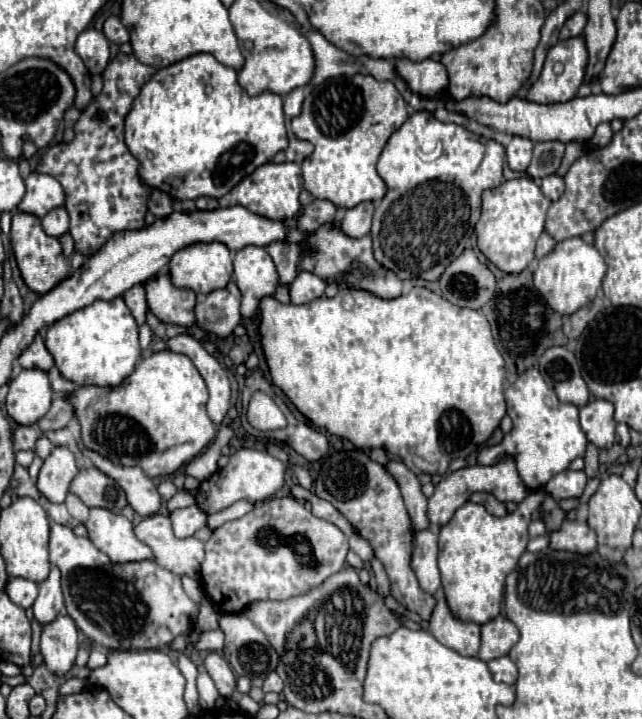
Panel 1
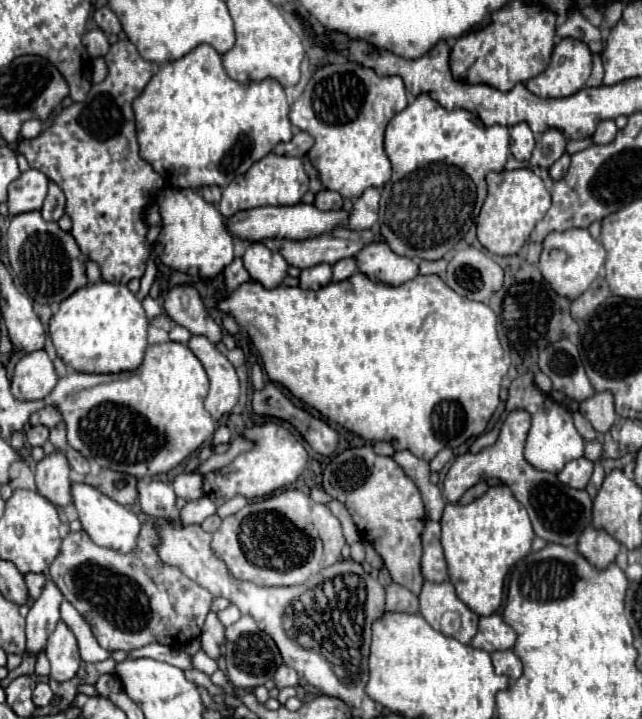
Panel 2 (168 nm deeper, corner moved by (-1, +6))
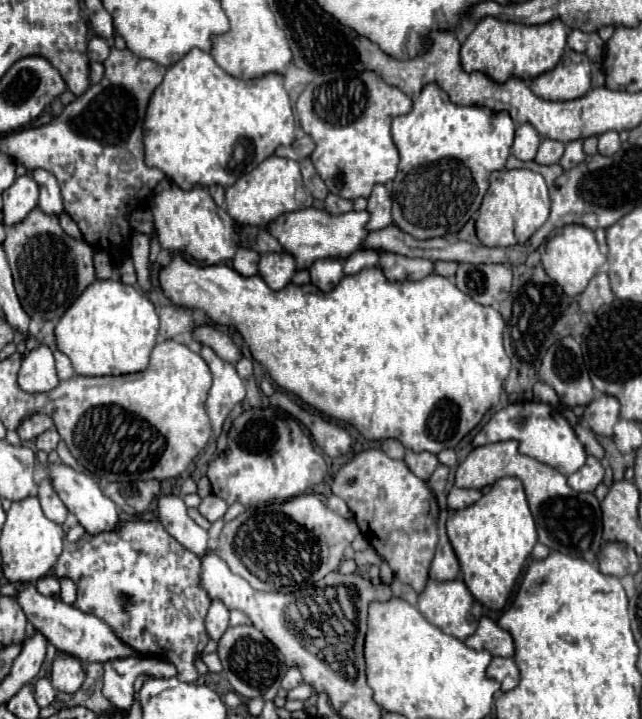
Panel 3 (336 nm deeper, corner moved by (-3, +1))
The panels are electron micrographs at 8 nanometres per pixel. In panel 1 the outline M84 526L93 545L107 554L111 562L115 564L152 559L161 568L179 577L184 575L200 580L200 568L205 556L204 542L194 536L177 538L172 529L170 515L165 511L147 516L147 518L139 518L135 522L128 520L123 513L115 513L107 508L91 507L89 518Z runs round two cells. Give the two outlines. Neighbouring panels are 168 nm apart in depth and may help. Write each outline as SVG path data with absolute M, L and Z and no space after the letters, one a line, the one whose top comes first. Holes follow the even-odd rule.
M91 507L84 526L93 545L115 564L153 559L151 548L135 535L135 521L128 520L123 513Z
M165 511L147 516L147 518L139 518L135 522L134 532L138 540L151 548L152 560L159 564L161 568L165 568L179 577L184 575L200 580L200 568L205 556L204 542L194 536L177 538L172 529L170 515L166 514Z

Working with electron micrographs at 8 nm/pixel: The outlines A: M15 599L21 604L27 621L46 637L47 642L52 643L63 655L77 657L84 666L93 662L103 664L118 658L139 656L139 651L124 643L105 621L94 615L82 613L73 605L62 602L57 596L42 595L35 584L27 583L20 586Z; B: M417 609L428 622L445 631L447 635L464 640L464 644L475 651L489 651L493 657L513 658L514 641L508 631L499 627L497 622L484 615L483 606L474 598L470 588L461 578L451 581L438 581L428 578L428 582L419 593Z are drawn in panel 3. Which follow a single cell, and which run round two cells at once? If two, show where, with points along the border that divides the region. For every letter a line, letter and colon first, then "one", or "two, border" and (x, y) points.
A: one
B: two, border (483, 614), (479, 618), (474, 632), (465, 640)

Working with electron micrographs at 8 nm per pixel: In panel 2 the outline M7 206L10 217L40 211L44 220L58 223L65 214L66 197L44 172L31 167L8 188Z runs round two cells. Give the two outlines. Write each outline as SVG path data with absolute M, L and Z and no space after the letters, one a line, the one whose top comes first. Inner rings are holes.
M31 167L22 172L8 188L7 206L10 217L41 210L50 182L48 176L37 168Z
M50 182L48 188L48 194L44 205L42 206L41 216L48 222L57 222L64 216L66 208L66 197L62 189L58 187L54 182Z

